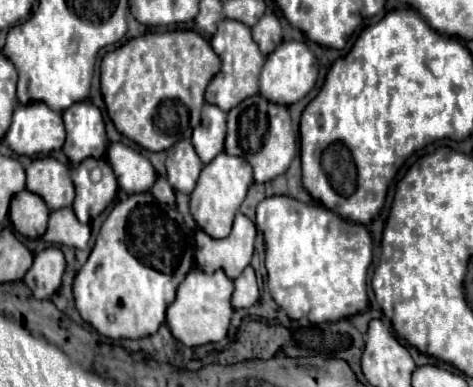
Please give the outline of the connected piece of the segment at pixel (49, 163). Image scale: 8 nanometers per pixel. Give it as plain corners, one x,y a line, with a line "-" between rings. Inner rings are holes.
53,157
35,159
27,169
27,191
43,197
51,211
71,207
73,203
73,183
69,177
69,167

